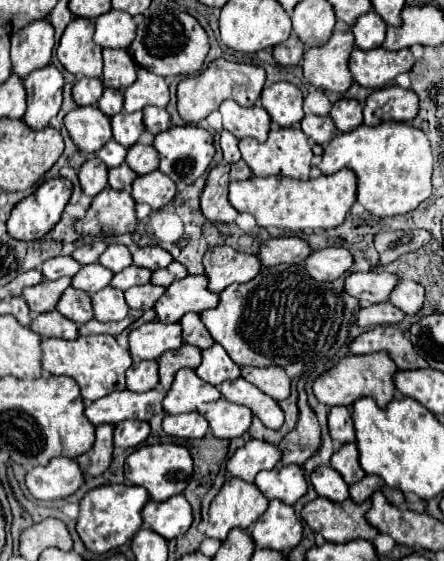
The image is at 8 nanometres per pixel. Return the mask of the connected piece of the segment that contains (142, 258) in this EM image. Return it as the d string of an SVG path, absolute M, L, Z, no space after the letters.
M145 246L133 252L133 264L147 268L151 272L159 268L167 268L171 262L173 262L173 256L165 252L161 246Z

